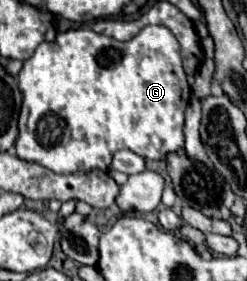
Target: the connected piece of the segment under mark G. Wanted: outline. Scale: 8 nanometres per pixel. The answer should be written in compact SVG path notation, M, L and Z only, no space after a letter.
M146 26L144 30L140 30L140 34L136 34L136 38L128 40L128 42L118 42L114 38L108 38L104 34L94 32L92 28L70 28L64 34L58 34L54 42L42 42L36 52L32 54L32 58L28 58L18 74L18 82L20 82L20 90L24 94L24 102L22 102L22 118L18 122L20 126L20 138L16 140L16 154L22 160L28 162L38 162L40 166L58 172L58 174L68 174L68 172L80 172L80 170L108 170L110 168L110 160L112 154L120 148L128 148L132 152L136 152L142 158L150 158L150 160L162 160L166 158L172 150L178 150L184 146L184 136L182 136L182 128L184 128L184 110L186 104L192 96L190 86L186 82L186 74L182 70L182 60L180 60L180 46L174 38L174 34L166 28L166 26Z

